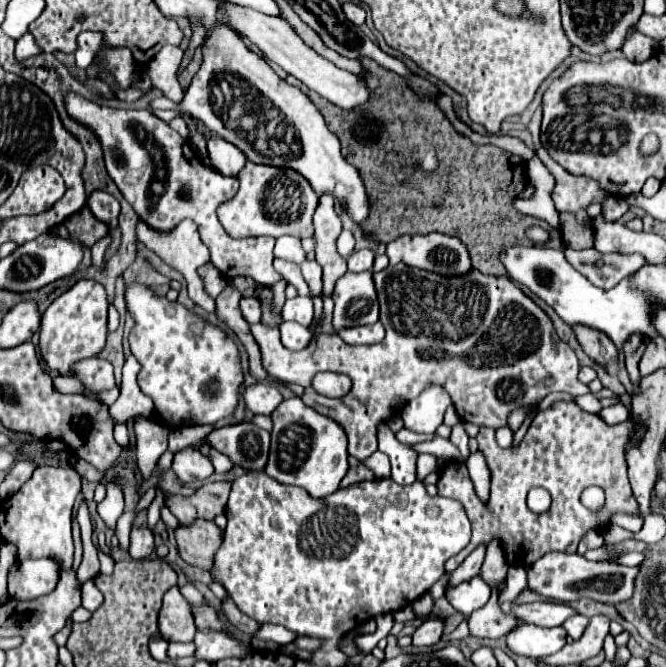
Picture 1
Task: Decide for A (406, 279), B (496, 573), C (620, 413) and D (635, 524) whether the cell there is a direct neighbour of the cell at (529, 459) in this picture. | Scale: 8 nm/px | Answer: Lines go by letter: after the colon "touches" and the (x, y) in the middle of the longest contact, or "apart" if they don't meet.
A: touches (488, 426)
B: touches (500, 549)
C: touches (611, 423)
D: touches (623, 513)

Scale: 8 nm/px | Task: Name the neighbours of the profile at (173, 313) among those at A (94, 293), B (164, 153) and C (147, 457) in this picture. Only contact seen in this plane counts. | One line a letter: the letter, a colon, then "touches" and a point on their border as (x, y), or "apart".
A: apart
B: apart
C: touches (161, 422)

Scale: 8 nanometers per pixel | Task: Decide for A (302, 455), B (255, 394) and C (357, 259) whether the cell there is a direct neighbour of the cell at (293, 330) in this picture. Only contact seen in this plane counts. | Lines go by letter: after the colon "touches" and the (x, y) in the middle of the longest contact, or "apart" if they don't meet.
A: apart
B: apart
C: apart

